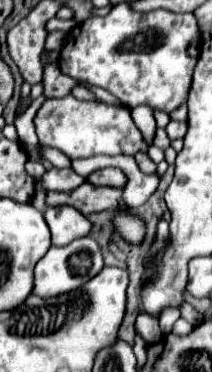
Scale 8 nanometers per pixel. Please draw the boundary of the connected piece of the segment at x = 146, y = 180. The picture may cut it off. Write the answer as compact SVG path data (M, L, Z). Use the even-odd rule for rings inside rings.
M147 153L135 155L133 157L125 157L125 155L117 155L117 157L107 157L105 155L105 167L117 167L125 173L127 183L123 187L123 201L129 207L139 207L143 205L155 191L159 185L159 177L155 175L155 163L147 157ZM137 161L137 165L135 165ZM151 173L151 175L145 175Z

